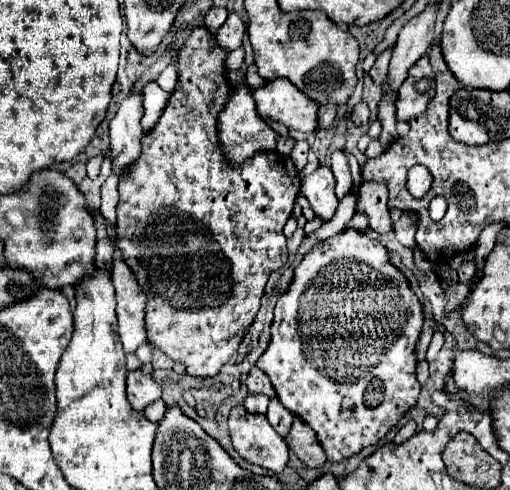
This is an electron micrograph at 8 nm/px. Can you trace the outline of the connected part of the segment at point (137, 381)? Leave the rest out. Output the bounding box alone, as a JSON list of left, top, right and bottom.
[127,370,161,412]

